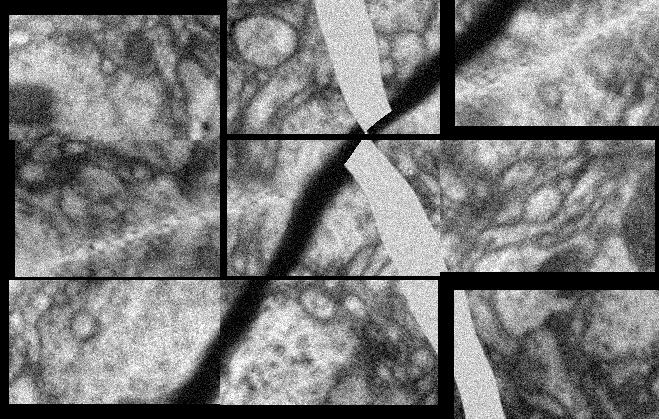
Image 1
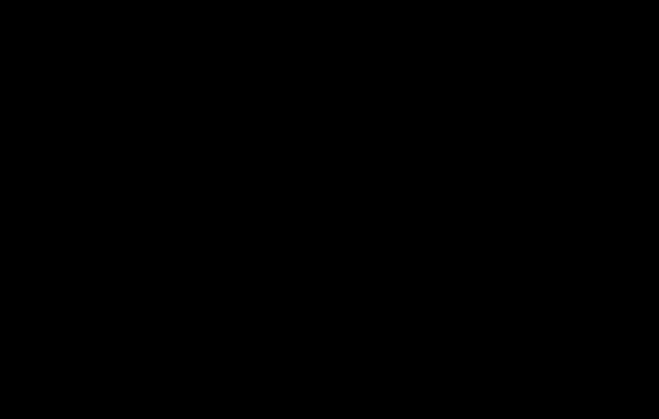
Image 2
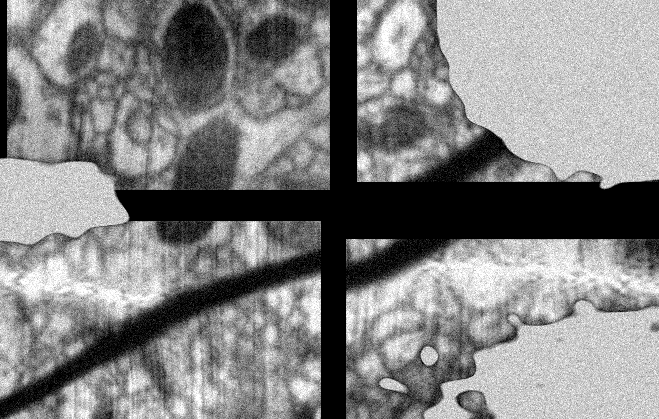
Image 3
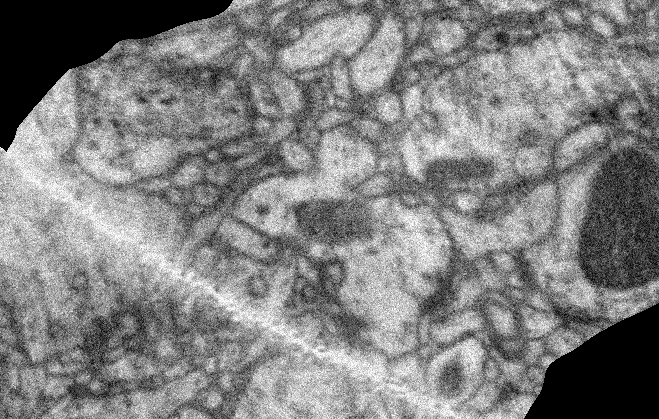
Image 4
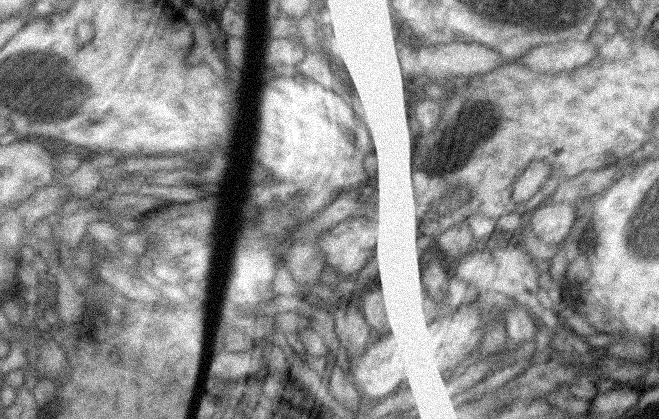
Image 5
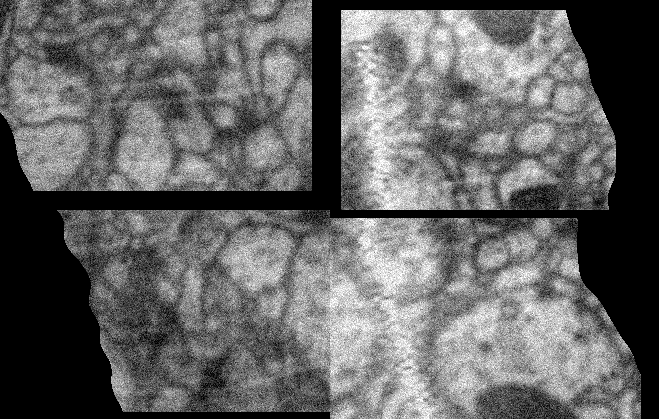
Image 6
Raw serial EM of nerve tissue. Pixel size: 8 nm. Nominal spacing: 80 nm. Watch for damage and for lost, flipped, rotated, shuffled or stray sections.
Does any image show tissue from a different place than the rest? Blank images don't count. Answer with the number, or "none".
3

